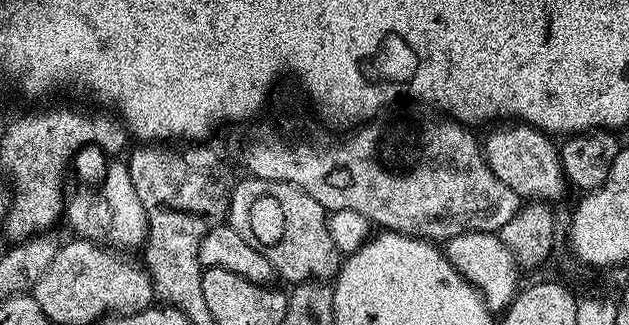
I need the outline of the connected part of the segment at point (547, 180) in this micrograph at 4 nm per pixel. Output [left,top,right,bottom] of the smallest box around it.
[482,121,566,201]

